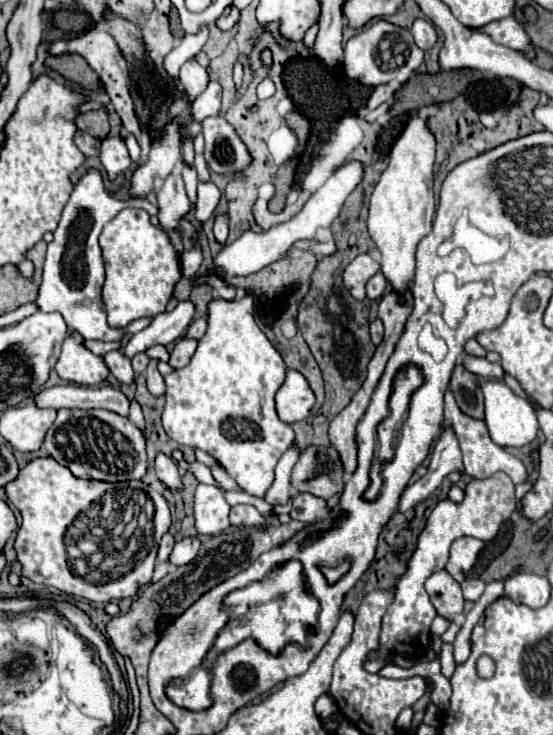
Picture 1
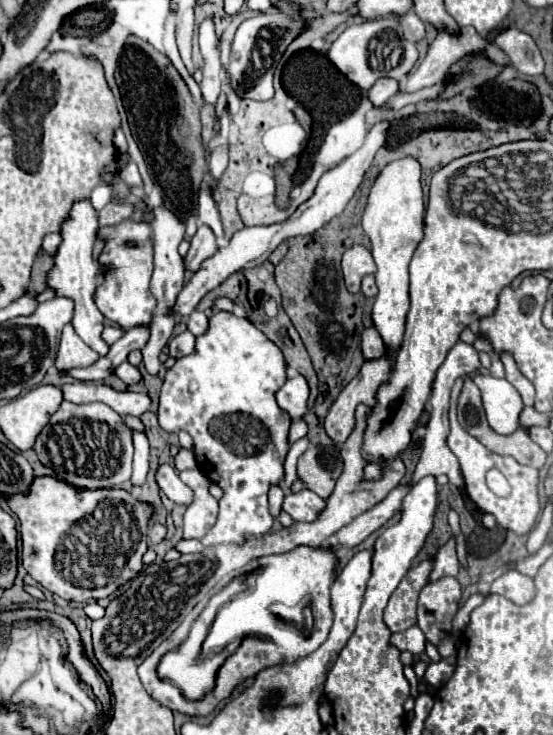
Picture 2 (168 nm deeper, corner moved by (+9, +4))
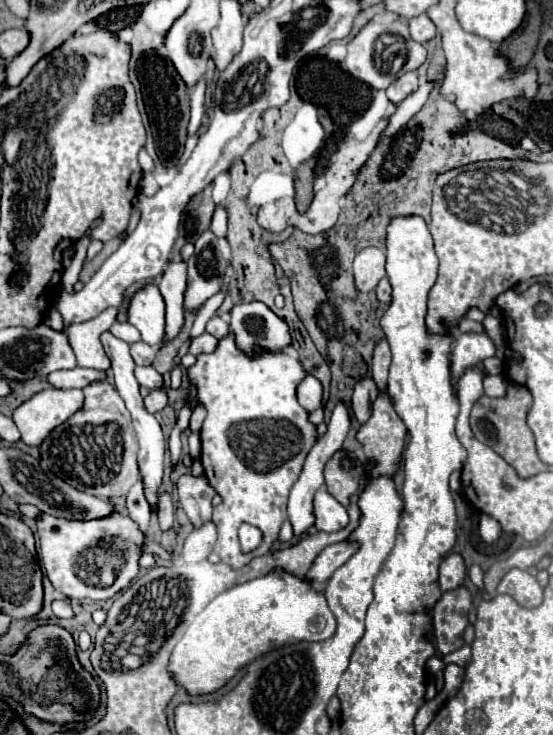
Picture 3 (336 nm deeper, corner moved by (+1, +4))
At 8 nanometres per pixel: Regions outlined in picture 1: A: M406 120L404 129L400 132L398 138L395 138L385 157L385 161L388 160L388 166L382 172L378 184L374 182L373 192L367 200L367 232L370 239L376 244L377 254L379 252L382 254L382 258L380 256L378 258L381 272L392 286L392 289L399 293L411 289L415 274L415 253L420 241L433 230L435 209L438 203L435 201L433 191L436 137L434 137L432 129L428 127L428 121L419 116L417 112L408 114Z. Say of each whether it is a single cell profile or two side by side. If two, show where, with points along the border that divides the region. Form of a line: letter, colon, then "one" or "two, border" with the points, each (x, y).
A: one

